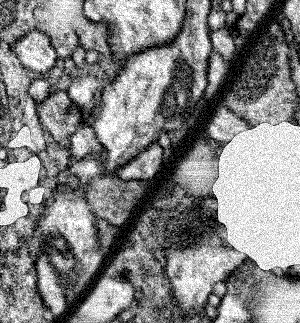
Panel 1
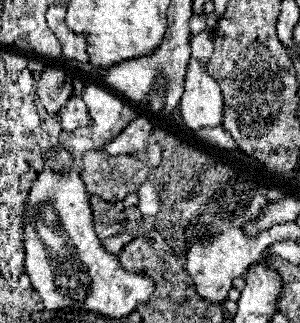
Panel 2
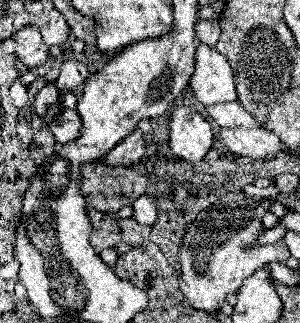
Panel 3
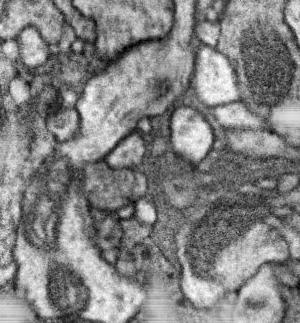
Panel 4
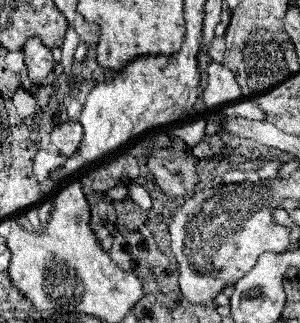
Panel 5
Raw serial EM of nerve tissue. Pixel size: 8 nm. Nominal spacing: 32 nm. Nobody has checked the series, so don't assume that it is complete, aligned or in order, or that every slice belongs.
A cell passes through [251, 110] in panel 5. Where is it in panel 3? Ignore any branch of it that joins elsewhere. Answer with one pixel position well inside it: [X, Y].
[232, 114]

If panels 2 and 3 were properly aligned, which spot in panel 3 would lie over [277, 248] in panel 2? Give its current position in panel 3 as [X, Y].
[269, 267]

